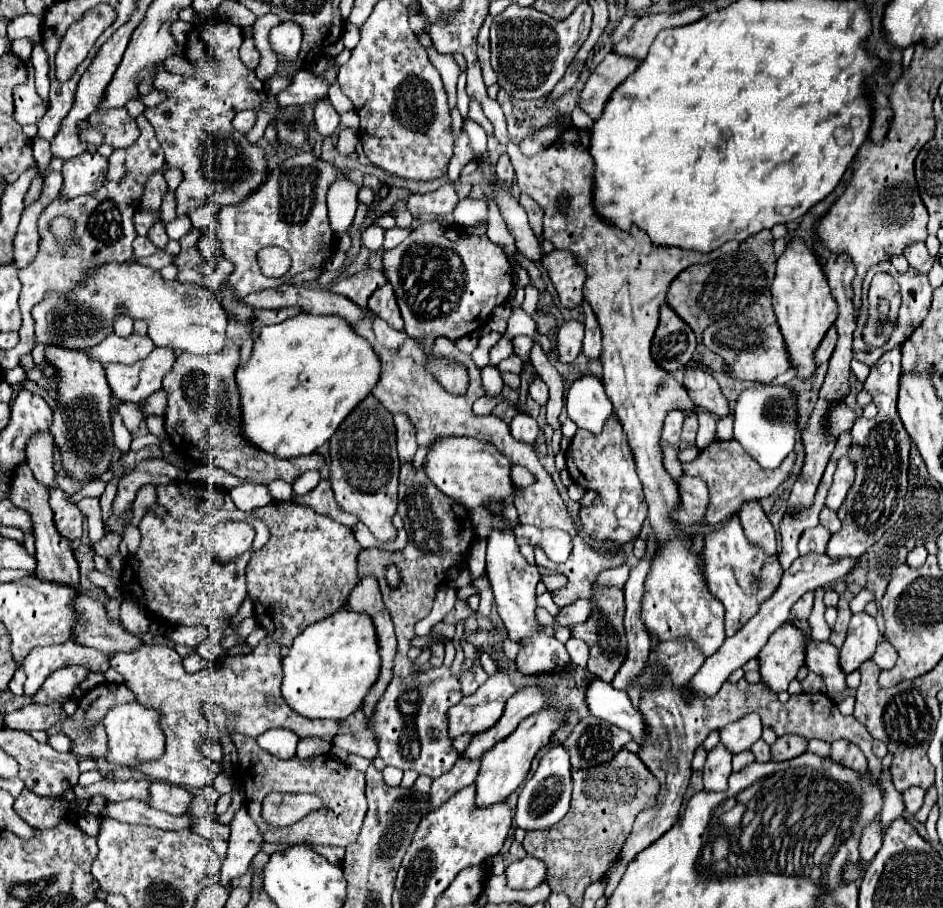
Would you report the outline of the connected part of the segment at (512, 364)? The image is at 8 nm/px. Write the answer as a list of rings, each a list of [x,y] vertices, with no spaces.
[[[512,355],[510,359],[504,359],[504,361],[498,363],[498,371],[500,373],[518,373],[520,375],[522,373],[522,367],[524,367],[524,363],[516,355]]]

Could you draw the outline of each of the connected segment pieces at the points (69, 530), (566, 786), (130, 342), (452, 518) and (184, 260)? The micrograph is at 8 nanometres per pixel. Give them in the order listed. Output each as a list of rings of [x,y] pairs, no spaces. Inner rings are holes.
[[[50,489],[50,507],[54,511],[54,523],[58,533],[70,541],[80,539],[84,515],[78,505],[70,503],[70,495],[62,489]]]
[[[558,745],[552,747],[548,753],[544,753],[536,773],[532,775],[530,781],[526,781],[516,805],[516,815],[514,815],[516,827],[530,831],[530,829],[548,829],[556,825],[568,813],[570,795],[572,795],[570,761],[568,761],[568,753]]]
[[[112,333],[100,345],[92,347],[90,355],[100,363],[136,363],[138,359],[144,359],[152,349],[154,343],[146,335],[132,333],[130,337],[118,337]]]
[[[412,465],[410,469],[400,469],[400,505],[398,505],[398,515],[404,521],[404,529],[408,531],[408,545],[402,551],[396,553],[382,553],[376,549],[362,549],[360,553],[360,577],[364,573],[372,573],[378,577],[380,587],[382,587],[382,601],[394,621],[396,627],[396,637],[398,637],[398,649],[394,655],[394,677],[412,677],[416,675],[414,661],[410,659],[408,651],[412,649],[412,639],[416,637],[414,625],[424,619],[434,603],[436,587],[446,581],[446,571],[464,561],[470,549],[470,543],[474,541],[474,529],[470,525],[470,515],[468,511],[440,493],[424,475],[424,469],[414,471]],[[396,565],[400,569],[400,583],[392,587],[386,581],[386,567]]]
[[[192,227],[179,240],[181,246],[180,255],[174,259],[174,265],[178,265],[178,269],[180,269],[178,281],[188,281],[188,283],[198,283],[200,281],[200,275],[194,271],[194,267],[204,261],[204,257],[198,253],[198,249],[196,248],[199,237],[199,231]]]

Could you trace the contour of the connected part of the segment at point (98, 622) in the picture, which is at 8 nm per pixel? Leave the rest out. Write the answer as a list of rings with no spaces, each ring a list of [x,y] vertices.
[[[86,595],[80,597],[76,605],[80,605],[80,621],[74,629],[76,643],[94,647],[108,659],[114,653],[132,653],[142,645],[136,635],[132,637],[132,633],[124,631],[120,621],[108,619],[108,613],[100,601]]]

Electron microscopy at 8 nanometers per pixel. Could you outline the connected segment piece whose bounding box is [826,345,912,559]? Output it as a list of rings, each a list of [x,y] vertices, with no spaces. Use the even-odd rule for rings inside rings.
[[[902,345],[886,351],[874,365],[870,365],[870,375],[862,385],[862,389],[872,395],[872,403],[878,407],[878,415],[874,419],[860,417],[852,427],[852,445],[846,457],[856,467],[856,481],[838,511],[842,529],[828,541],[826,555],[832,559],[862,557],[864,551],[898,521],[904,509],[904,495],[908,489],[908,453],[912,439],[908,437],[896,409],[900,347]]]

